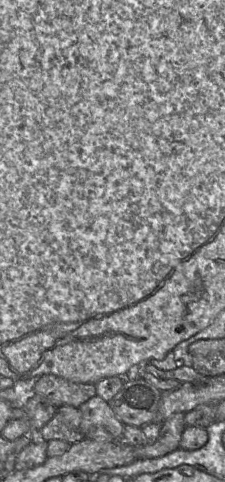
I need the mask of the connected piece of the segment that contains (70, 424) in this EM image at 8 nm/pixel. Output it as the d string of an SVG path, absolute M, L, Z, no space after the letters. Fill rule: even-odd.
M63 405L57 408L53 418L38 432L40 440L61 440L68 444L74 444L84 438L80 430L81 411L79 408Z

